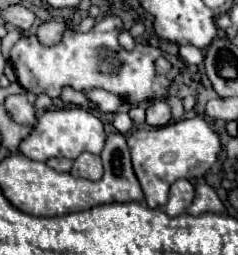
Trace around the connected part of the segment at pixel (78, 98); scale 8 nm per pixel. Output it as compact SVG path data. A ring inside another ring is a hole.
M63 88L63 92L61 92L61 96L59 96L63 102L69 102L69 104L75 104L75 106L87 106L87 108L95 108L81 92L77 92L77 90L73 90L73 88Z

